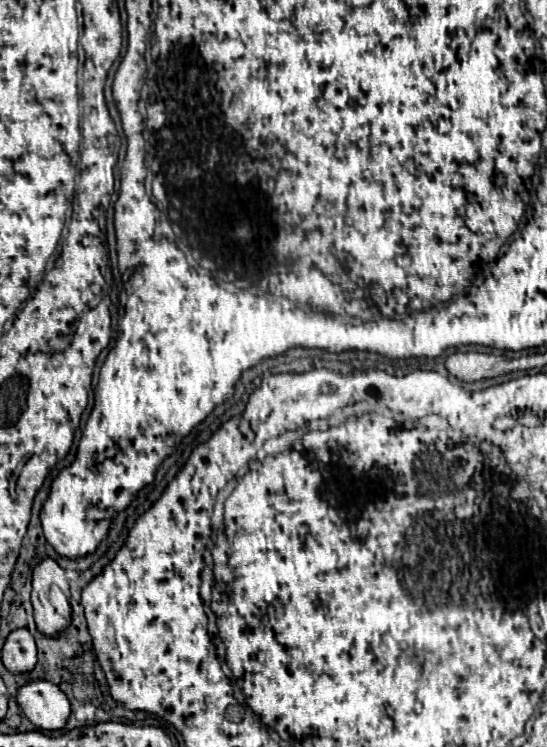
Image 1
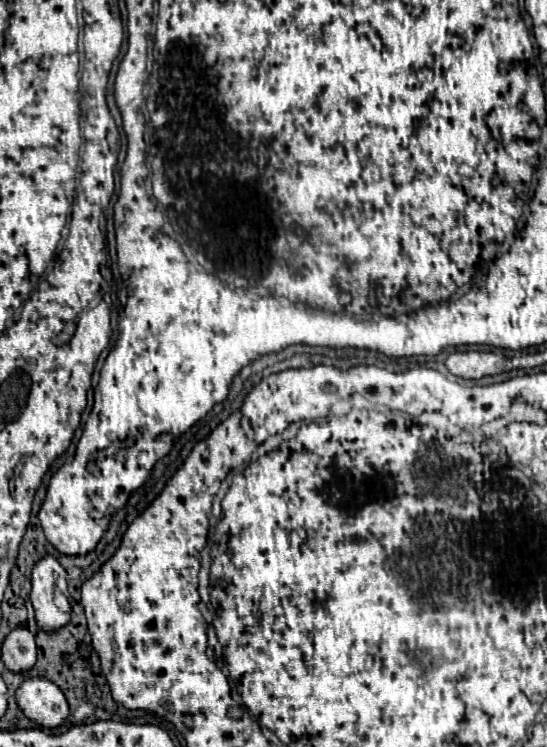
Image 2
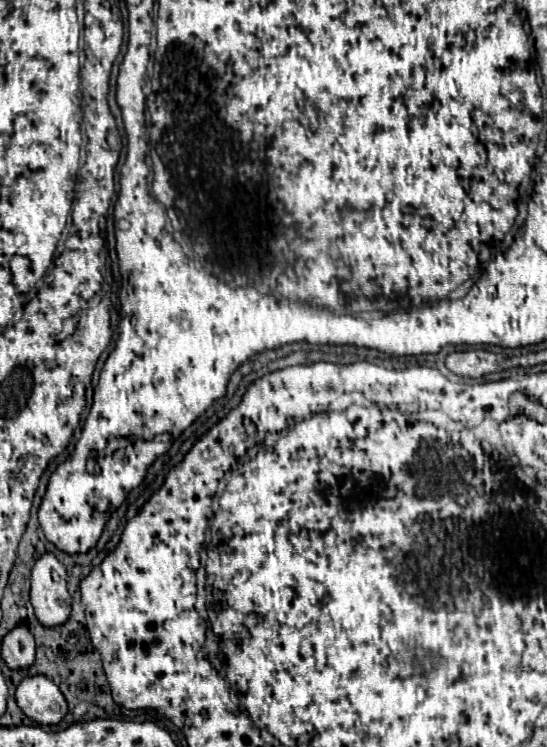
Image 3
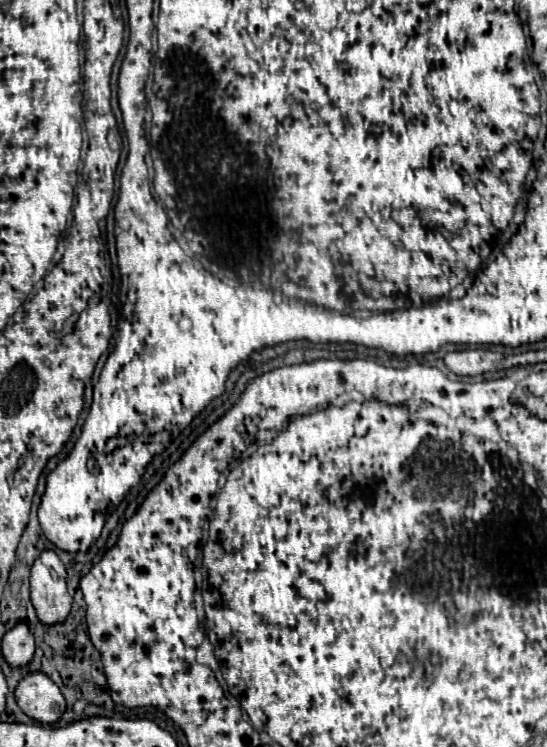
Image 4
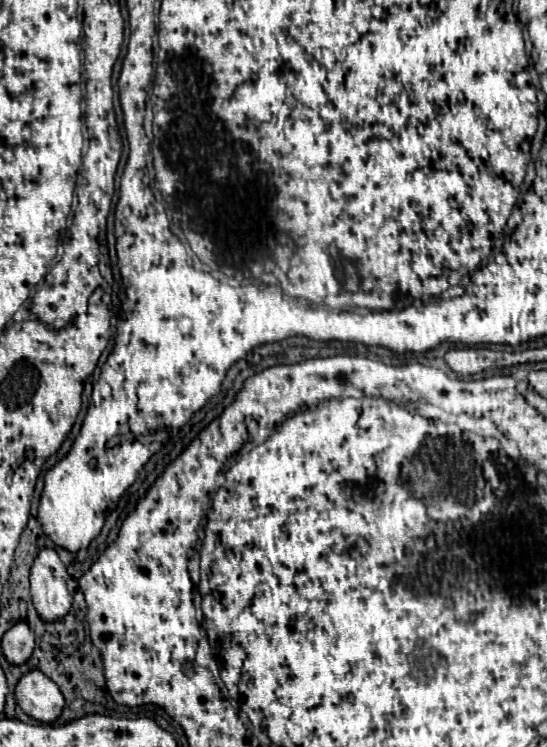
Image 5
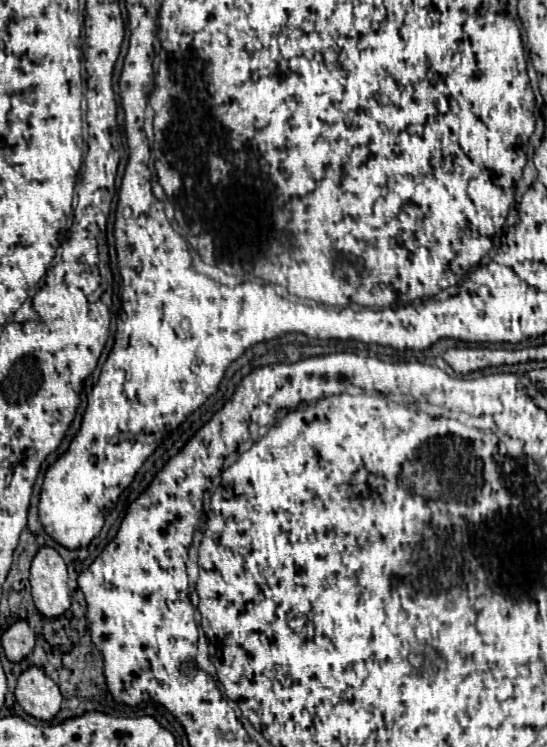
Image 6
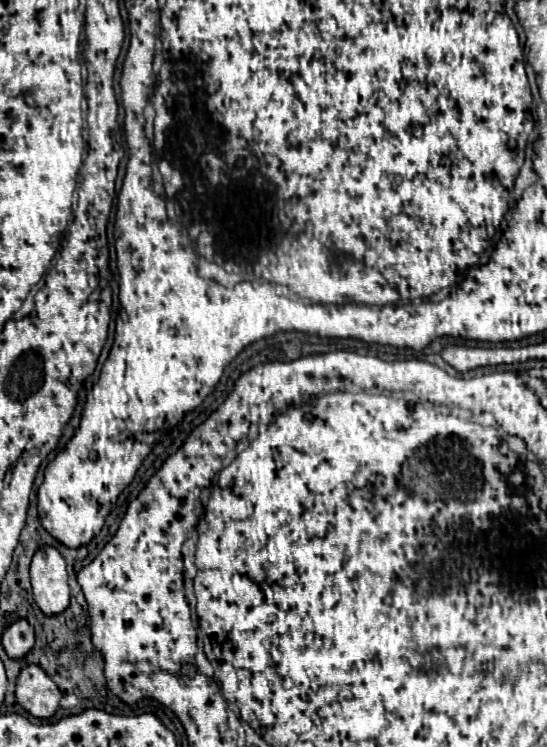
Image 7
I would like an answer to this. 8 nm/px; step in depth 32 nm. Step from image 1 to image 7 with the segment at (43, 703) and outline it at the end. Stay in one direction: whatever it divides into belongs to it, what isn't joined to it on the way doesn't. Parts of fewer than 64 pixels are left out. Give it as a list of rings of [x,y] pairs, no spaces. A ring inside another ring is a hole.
[[[36,664],[26,666],[16,680],[18,704],[36,718],[54,716],[62,694],[52,678]]]

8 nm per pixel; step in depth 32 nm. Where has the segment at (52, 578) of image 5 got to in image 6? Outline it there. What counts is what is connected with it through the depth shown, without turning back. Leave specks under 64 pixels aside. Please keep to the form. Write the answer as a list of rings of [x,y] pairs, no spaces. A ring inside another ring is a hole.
[[[48,546],[40,548],[30,568],[30,584],[32,600],[44,618],[58,618],[70,608],[72,598],[66,580],[68,572],[60,554]]]

